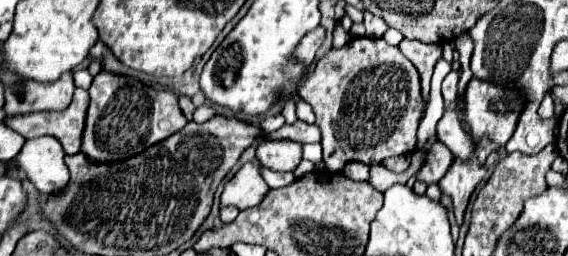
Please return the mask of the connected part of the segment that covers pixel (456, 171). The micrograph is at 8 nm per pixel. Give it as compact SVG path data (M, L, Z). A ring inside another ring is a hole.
M474 154L470 158L470 162L462 162L456 158L454 164L450 166L450 170L446 172L446 176L438 182L442 194L452 198L454 216L460 226L464 222L464 212L470 202L470 196L476 190L476 186L484 180L484 176L486 176L486 168L478 164L476 154Z

